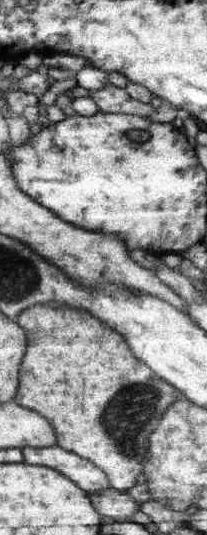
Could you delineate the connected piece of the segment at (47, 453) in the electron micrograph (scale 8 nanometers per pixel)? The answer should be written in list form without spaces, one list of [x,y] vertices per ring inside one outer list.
[[[26,447],[23,455],[26,464],[53,467],[90,494],[113,487],[109,475],[101,467],[63,447]]]

